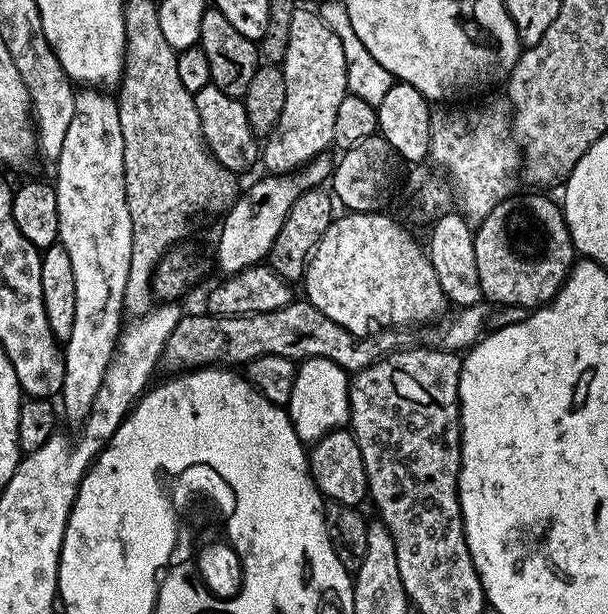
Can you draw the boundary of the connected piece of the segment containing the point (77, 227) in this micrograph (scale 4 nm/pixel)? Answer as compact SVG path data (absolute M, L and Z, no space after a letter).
M83 89L76 94L73 121L69 121L65 145L61 145L57 160L59 168L55 171L55 179L53 178L59 218L58 246L63 247L65 253L69 253L69 261L73 264L73 285L77 289L77 309L73 309L73 333L65 340L63 351L65 381L61 392L63 411L76 425L82 424L91 415L93 401L103 384L104 373L107 372L107 366L117 350L121 324L125 319L123 298L125 281L129 277L129 257L133 249L133 225L125 197L119 104L116 96L109 94L111 93L103 89Z

